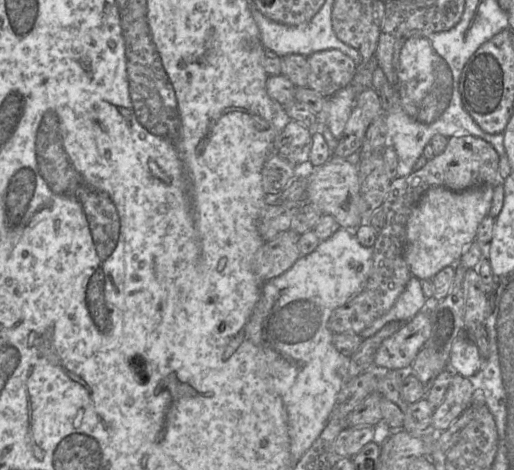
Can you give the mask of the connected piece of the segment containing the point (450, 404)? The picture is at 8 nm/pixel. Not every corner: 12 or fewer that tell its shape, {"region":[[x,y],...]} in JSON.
{"region":[[453,373],[434,409],[431,432],[446,430],[470,405],[475,389]]}

